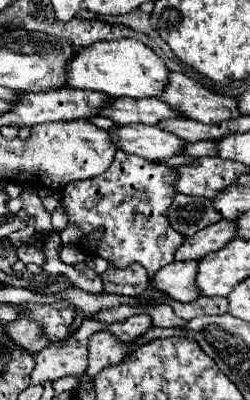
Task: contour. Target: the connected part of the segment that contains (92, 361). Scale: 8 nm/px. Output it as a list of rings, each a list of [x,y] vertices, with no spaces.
[[[97,331],[89,337],[89,377],[95,377],[103,367],[121,363],[123,357],[131,351],[131,345],[115,341],[109,331]]]

